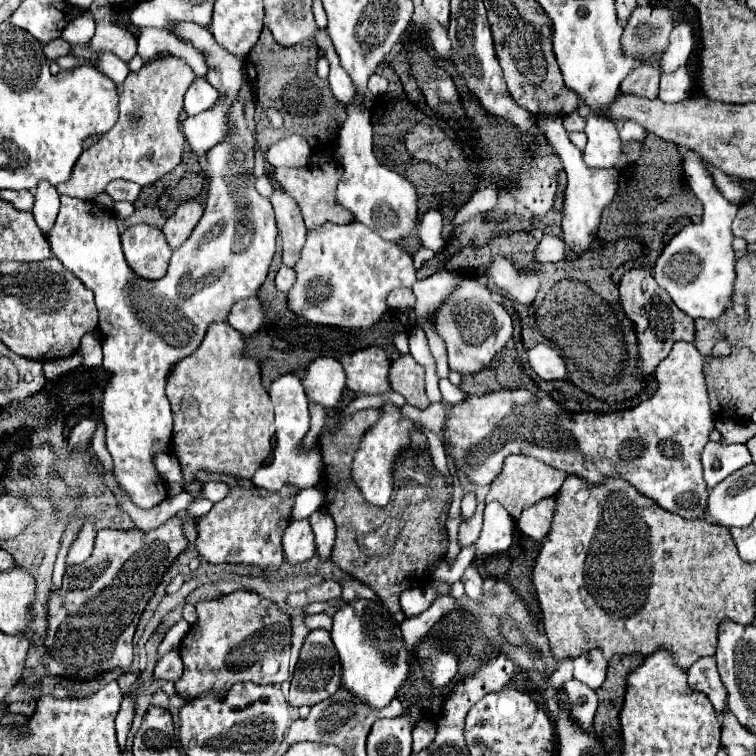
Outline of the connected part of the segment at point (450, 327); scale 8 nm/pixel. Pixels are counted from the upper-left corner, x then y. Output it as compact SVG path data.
M462 280L458 292L450 296L438 308L436 328L442 334L448 348L448 364L452 372L460 376L474 376L480 370L488 368L498 352L512 338L512 318L506 308L492 300L488 288L480 286L476 280Z

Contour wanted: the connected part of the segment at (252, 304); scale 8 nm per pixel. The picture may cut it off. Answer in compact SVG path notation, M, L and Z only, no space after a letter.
M250 298L250 300L240 300L240 304L234 304L228 316L228 324L238 332L242 332L244 336L254 336L256 332L260 332L260 328L264 326L264 312L260 300Z

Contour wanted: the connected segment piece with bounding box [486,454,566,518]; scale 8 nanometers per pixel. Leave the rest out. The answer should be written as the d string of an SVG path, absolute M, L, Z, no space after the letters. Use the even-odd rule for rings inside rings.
M512 454L504 460L504 468L498 474L498 478L492 482L492 488L486 496L486 502L498 500L512 518L518 518L522 514L522 510L526 510L528 506L536 504L542 498L548 498L552 494L556 494L562 486L566 478L566 472L556 470L548 464L542 464L540 460L534 460L530 456L522 456L522 454Z

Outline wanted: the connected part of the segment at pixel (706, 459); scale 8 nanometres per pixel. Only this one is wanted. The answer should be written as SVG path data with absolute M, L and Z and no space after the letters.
M708 442L702 450L702 466L704 466L704 480L708 488L714 488L720 480L736 472L738 468L750 464L750 452L744 444L720 444Z

